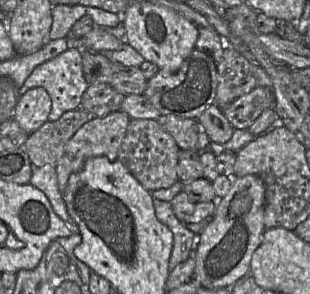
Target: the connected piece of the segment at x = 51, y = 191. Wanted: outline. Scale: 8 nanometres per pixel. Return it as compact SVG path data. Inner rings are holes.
M33 167L30 184L46 195L57 216L64 222L69 219L70 215L67 211L63 194L58 188L56 167Z

